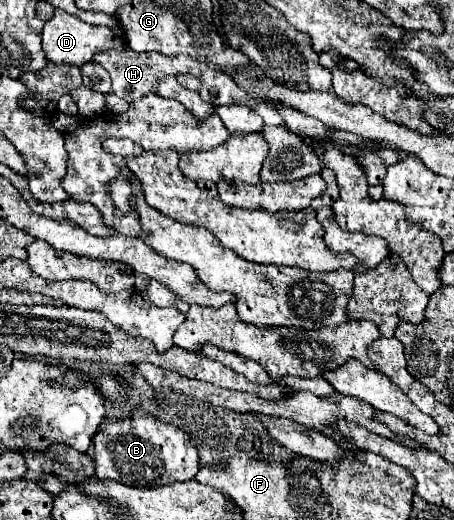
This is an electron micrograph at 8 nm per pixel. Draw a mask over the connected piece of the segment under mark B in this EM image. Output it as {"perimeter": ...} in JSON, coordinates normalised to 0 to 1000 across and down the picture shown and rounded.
{"perimeter":[[[297,781],[289,785],[289,804],[262,804],[249,812],[227,812],[218,819],[218,831],[205,842],[209,850],[209,915],[222,923],[262,923],[280,935],[355,935],[355,931],[377,931],[377,927],[412,927],[425,923],[430,912],[438,908],[438,873],[434,862],[421,854],[416,838],[377,819],[359,815],[346,804],[328,800],[319,788],[302,788]]]}

